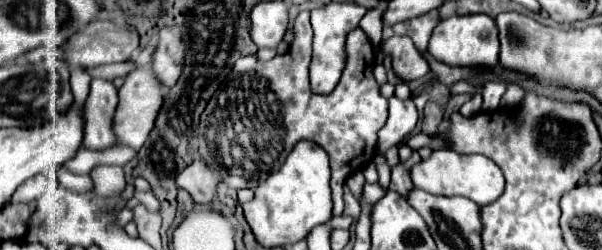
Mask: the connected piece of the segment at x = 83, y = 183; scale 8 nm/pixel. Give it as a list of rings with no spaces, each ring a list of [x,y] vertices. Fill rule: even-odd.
[[[65,166],[59,168],[59,182],[61,182],[61,186],[65,186],[69,190],[75,190],[75,192],[83,192],[83,190],[93,188],[91,174],[73,174]]]

